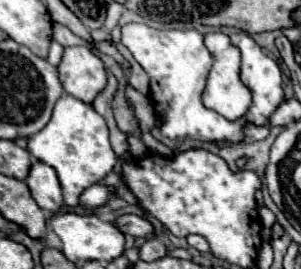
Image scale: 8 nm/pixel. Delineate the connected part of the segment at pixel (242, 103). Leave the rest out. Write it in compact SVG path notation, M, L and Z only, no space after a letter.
M210 32L210 34L206 34L204 36L204 44L214 54L214 66L212 66L210 74L208 74L208 82L206 82L206 90L202 94L202 102L204 102L206 108L216 110L224 118L236 120L236 118L244 116L246 110L252 104L250 90L240 80L240 50L236 46L232 46L230 38L224 32Z

